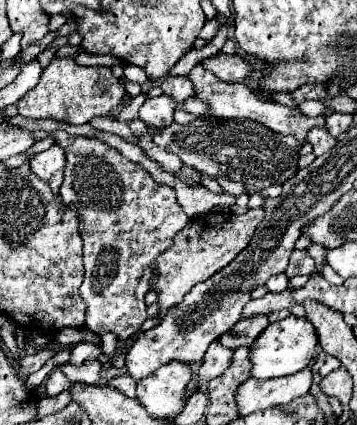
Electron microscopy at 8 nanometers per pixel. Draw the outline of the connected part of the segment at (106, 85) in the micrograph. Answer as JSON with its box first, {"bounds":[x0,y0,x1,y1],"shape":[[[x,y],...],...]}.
{"bounds":[17,57,125,125],"shape":[[[71,57],[53,59],[41,73],[41,81],[17,103],[19,113],[29,119],[55,119],[69,125],[83,125],[93,117],[113,115],[125,93],[123,83],[113,75],[111,67],[81,67]]]}

